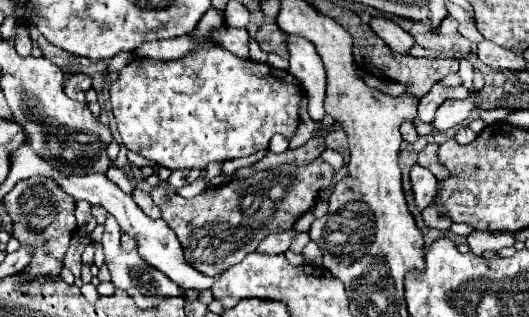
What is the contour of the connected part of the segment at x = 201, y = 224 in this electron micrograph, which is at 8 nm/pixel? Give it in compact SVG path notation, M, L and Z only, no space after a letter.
M317 157L307 167L293 167L287 163L257 171L249 179L229 179L191 199L183 199L177 191L169 191L167 185L153 187L149 195L161 209L161 217L181 241L187 263L215 277L239 263L243 255L253 253L267 235L283 233L293 227L295 221L315 205L319 191L333 181L333 173L333 167Z

